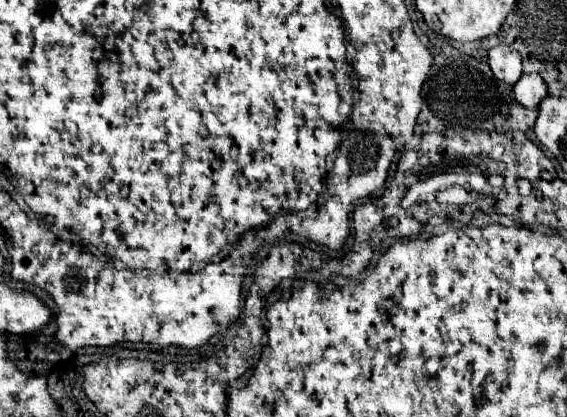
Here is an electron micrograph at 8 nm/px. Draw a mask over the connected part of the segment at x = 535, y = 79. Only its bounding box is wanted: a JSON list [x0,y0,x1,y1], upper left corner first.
[512,75,548,109]

